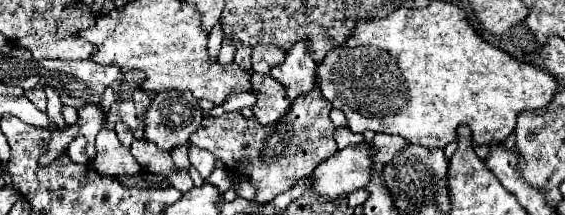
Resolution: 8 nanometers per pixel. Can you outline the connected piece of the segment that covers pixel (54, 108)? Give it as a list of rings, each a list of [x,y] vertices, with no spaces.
[[[45,87],[43,91],[45,91],[47,101],[49,101],[49,105],[47,105],[49,119],[51,119],[59,129],[63,129],[67,123],[65,123],[65,121],[63,121],[63,117],[61,117],[61,107],[63,107],[63,103],[59,101],[59,95],[57,95],[53,89],[49,89],[49,87]]]

